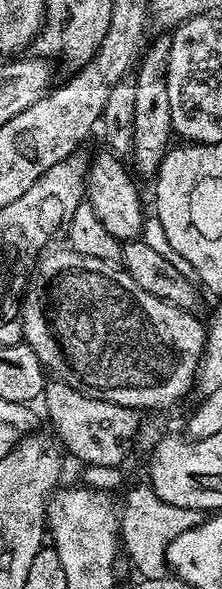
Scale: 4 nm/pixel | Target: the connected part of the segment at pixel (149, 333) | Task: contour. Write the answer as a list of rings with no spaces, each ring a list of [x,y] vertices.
[[[71,247],[56,248],[49,248],[37,261],[36,268],[30,274],[28,288],[24,291],[24,299],[20,307],[19,321],[24,328],[23,344],[30,346],[34,355],[38,355],[45,370],[55,380],[65,381],[70,387],[85,393],[88,397],[109,401],[115,405],[125,405],[137,411],[168,409],[171,405],[178,404],[188,392],[193,392],[194,386],[197,384],[197,370],[204,354],[205,322],[203,320],[200,322],[195,317],[195,312],[180,309],[177,305],[171,305],[168,301],[158,299],[154,295],[150,295],[150,291],[142,291],[142,287],[138,287],[138,283],[134,283],[134,279],[128,274],[127,269],[119,264],[76,253]]]

